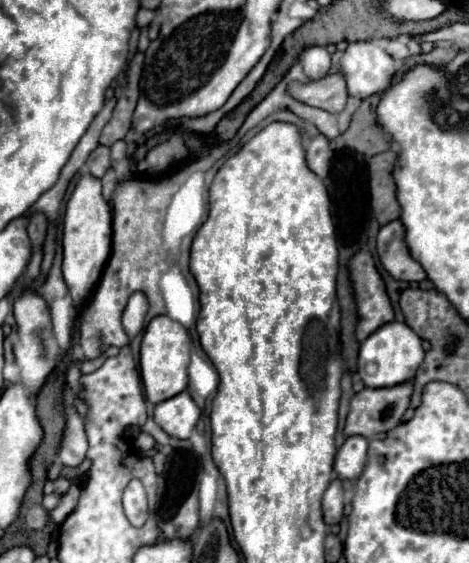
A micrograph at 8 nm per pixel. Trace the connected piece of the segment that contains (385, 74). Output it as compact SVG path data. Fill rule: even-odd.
M366 40L348 46L340 60L340 72L346 76L350 96L368 98L388 88L396 68L382 40Z

